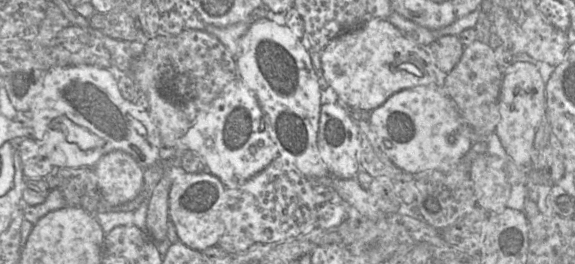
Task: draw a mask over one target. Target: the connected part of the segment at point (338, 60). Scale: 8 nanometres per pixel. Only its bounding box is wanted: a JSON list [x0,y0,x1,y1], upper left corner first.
[321,18,442,111]

